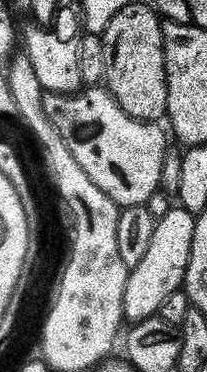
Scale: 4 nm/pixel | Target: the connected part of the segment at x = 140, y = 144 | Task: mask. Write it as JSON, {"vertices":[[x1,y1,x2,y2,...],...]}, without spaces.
{"vertices":[[104,85,88,86,71,94,46,92,43,112,53,121,67,148,71,148,71,156,75,156,79,168,83,168,118,207,140,206,158,193,161,185,161,169,167,153,166,131,161,131,157,122,140,122,127,116]]}

